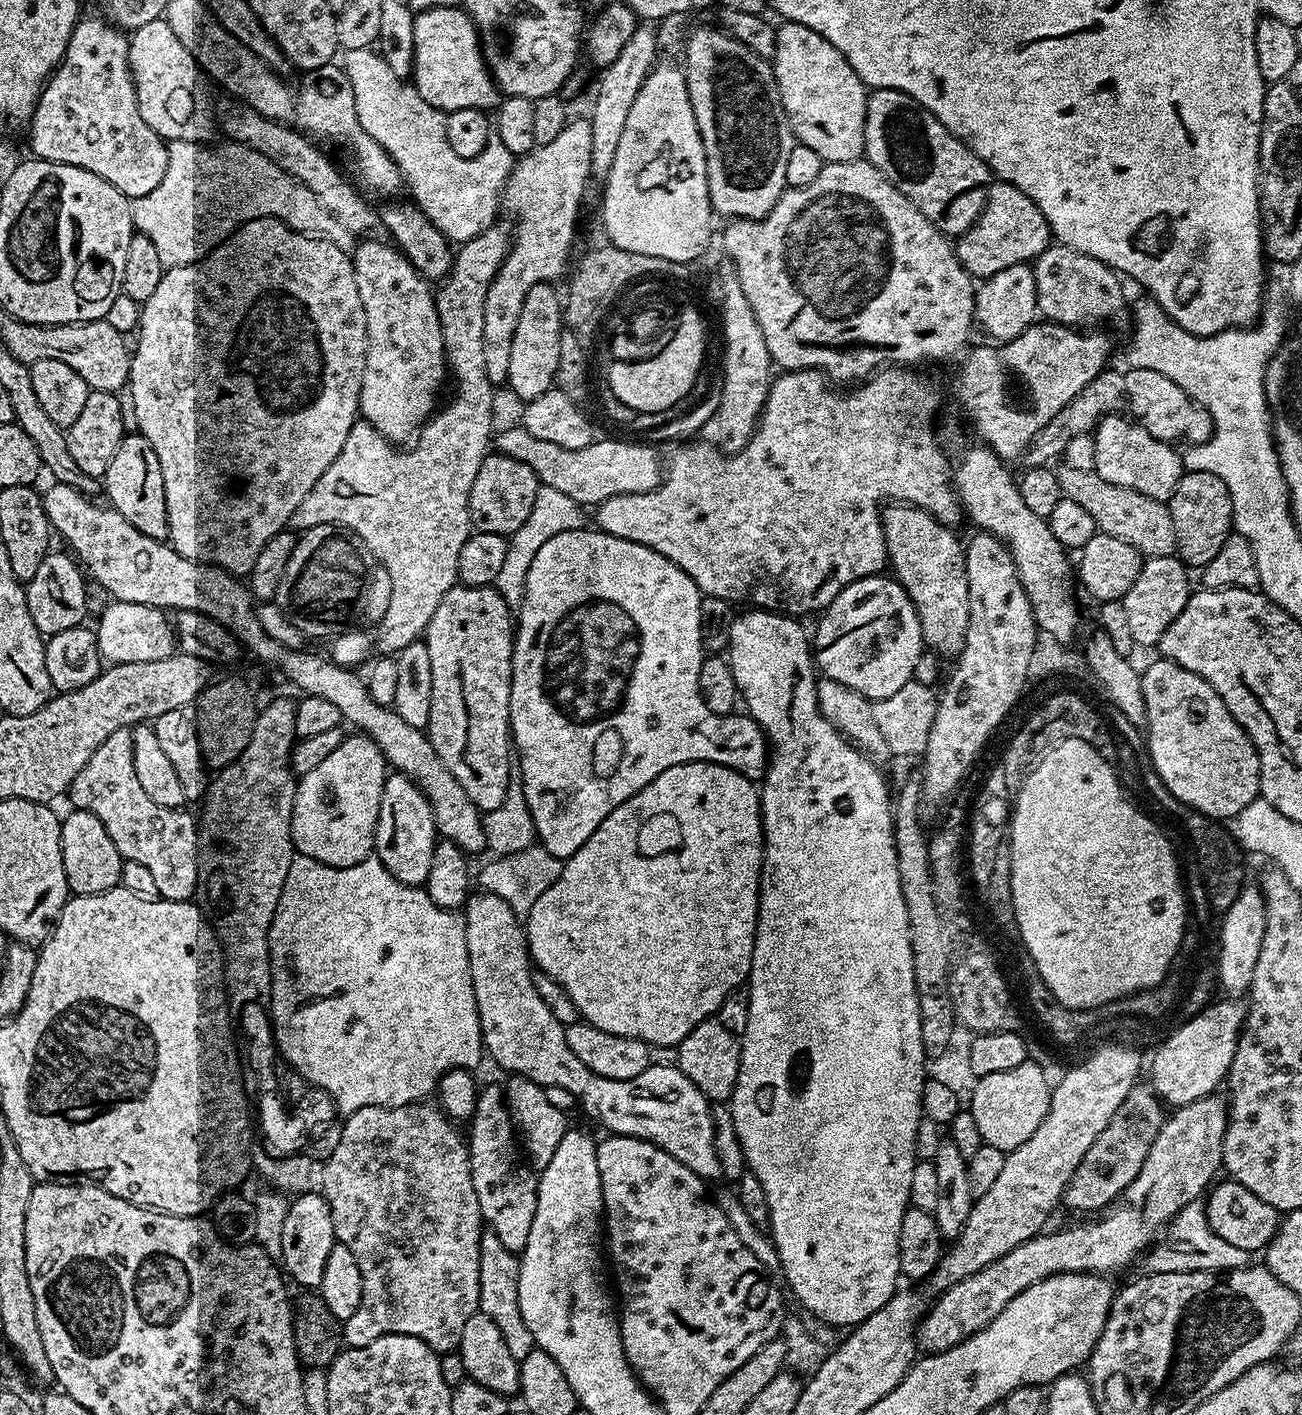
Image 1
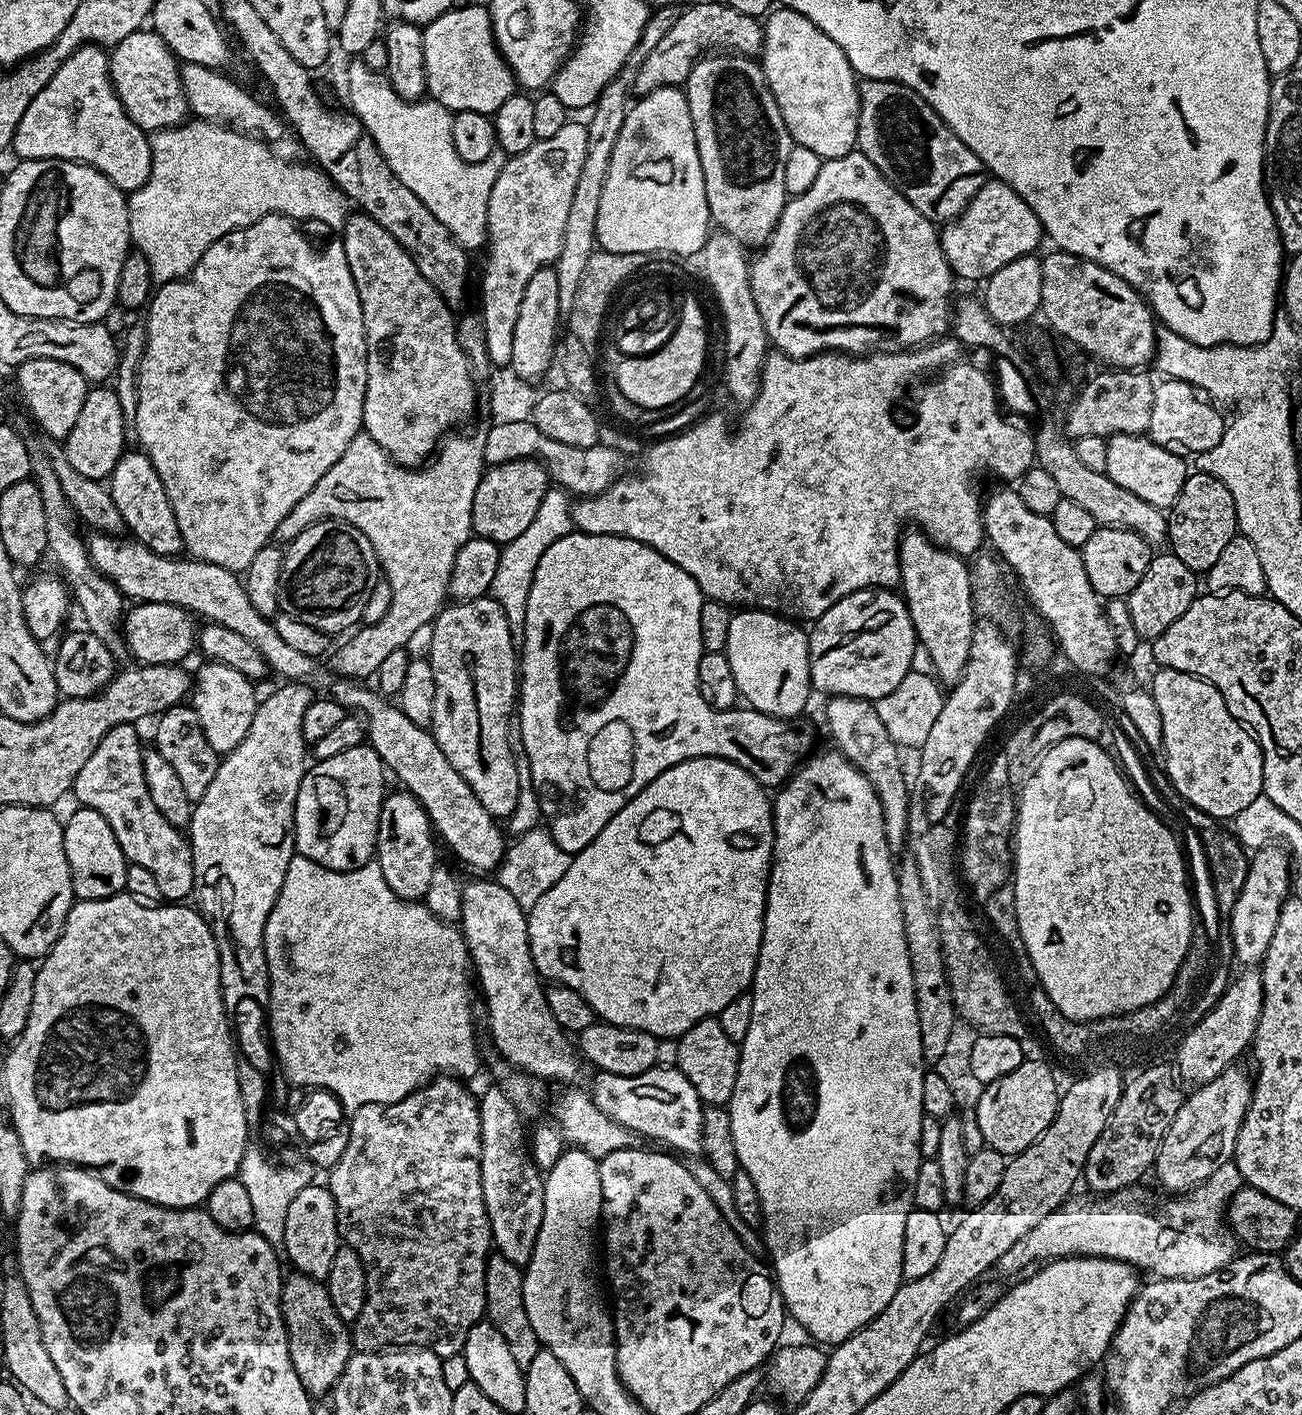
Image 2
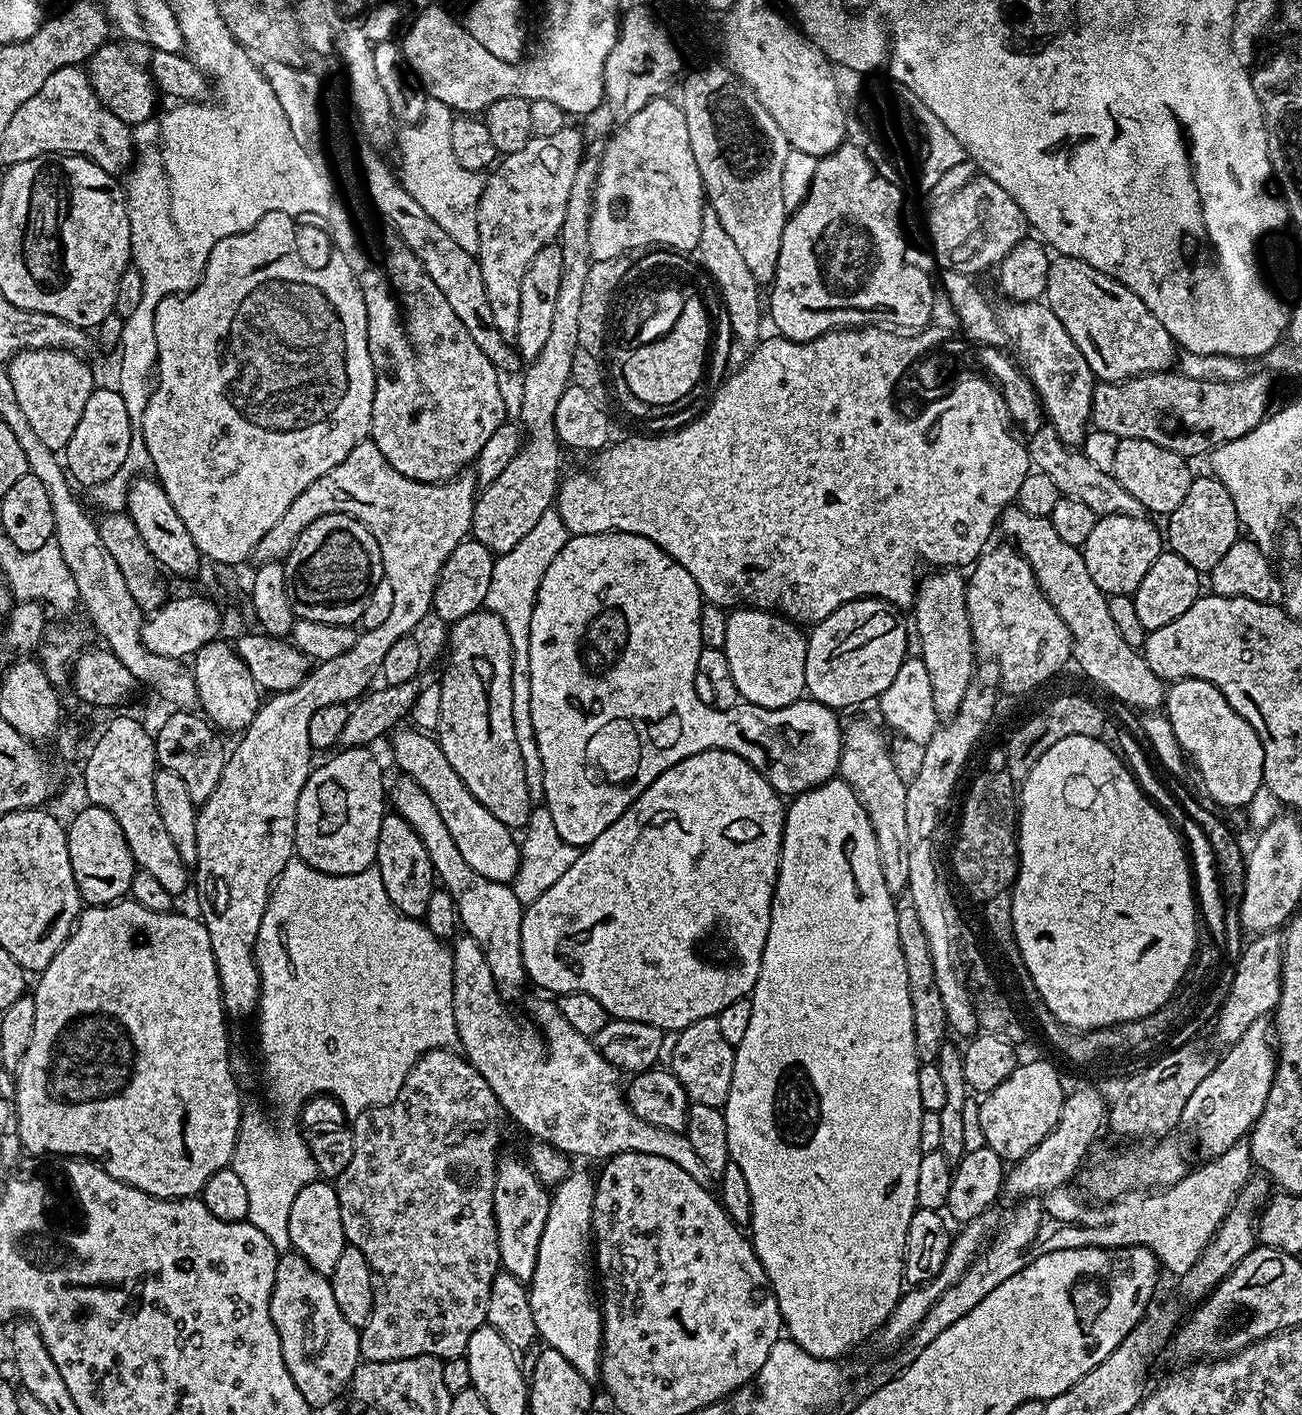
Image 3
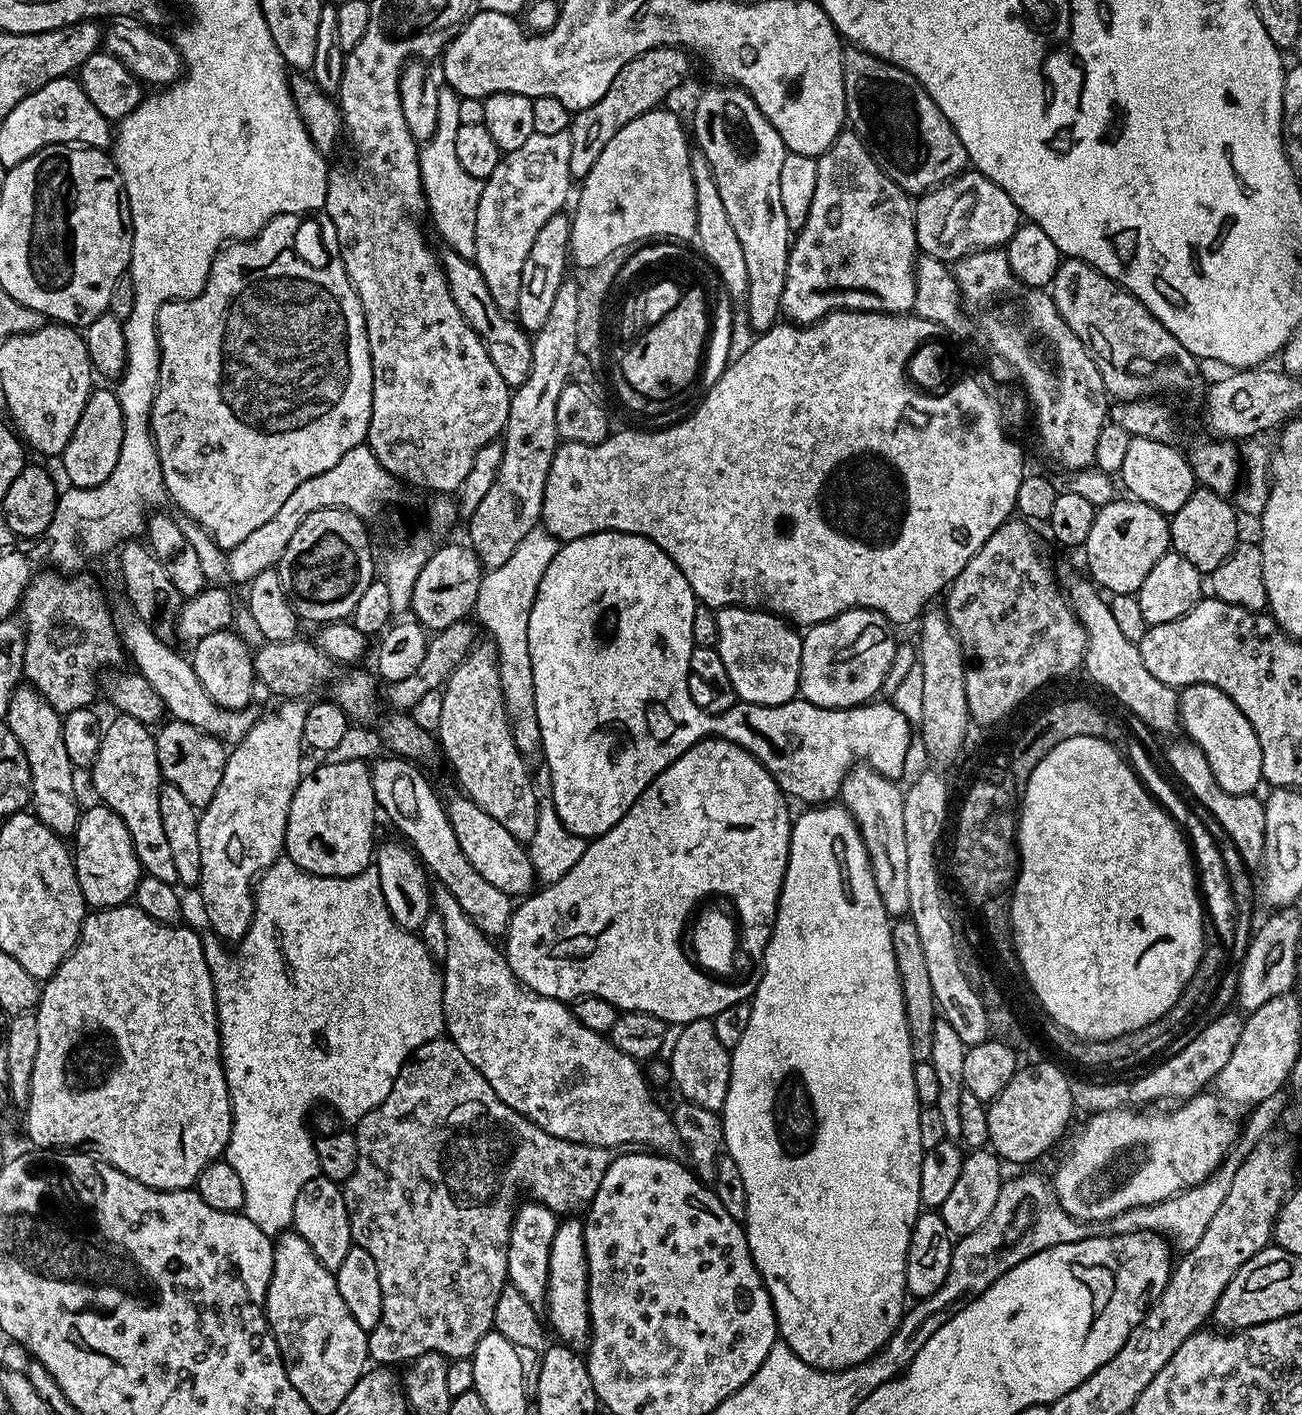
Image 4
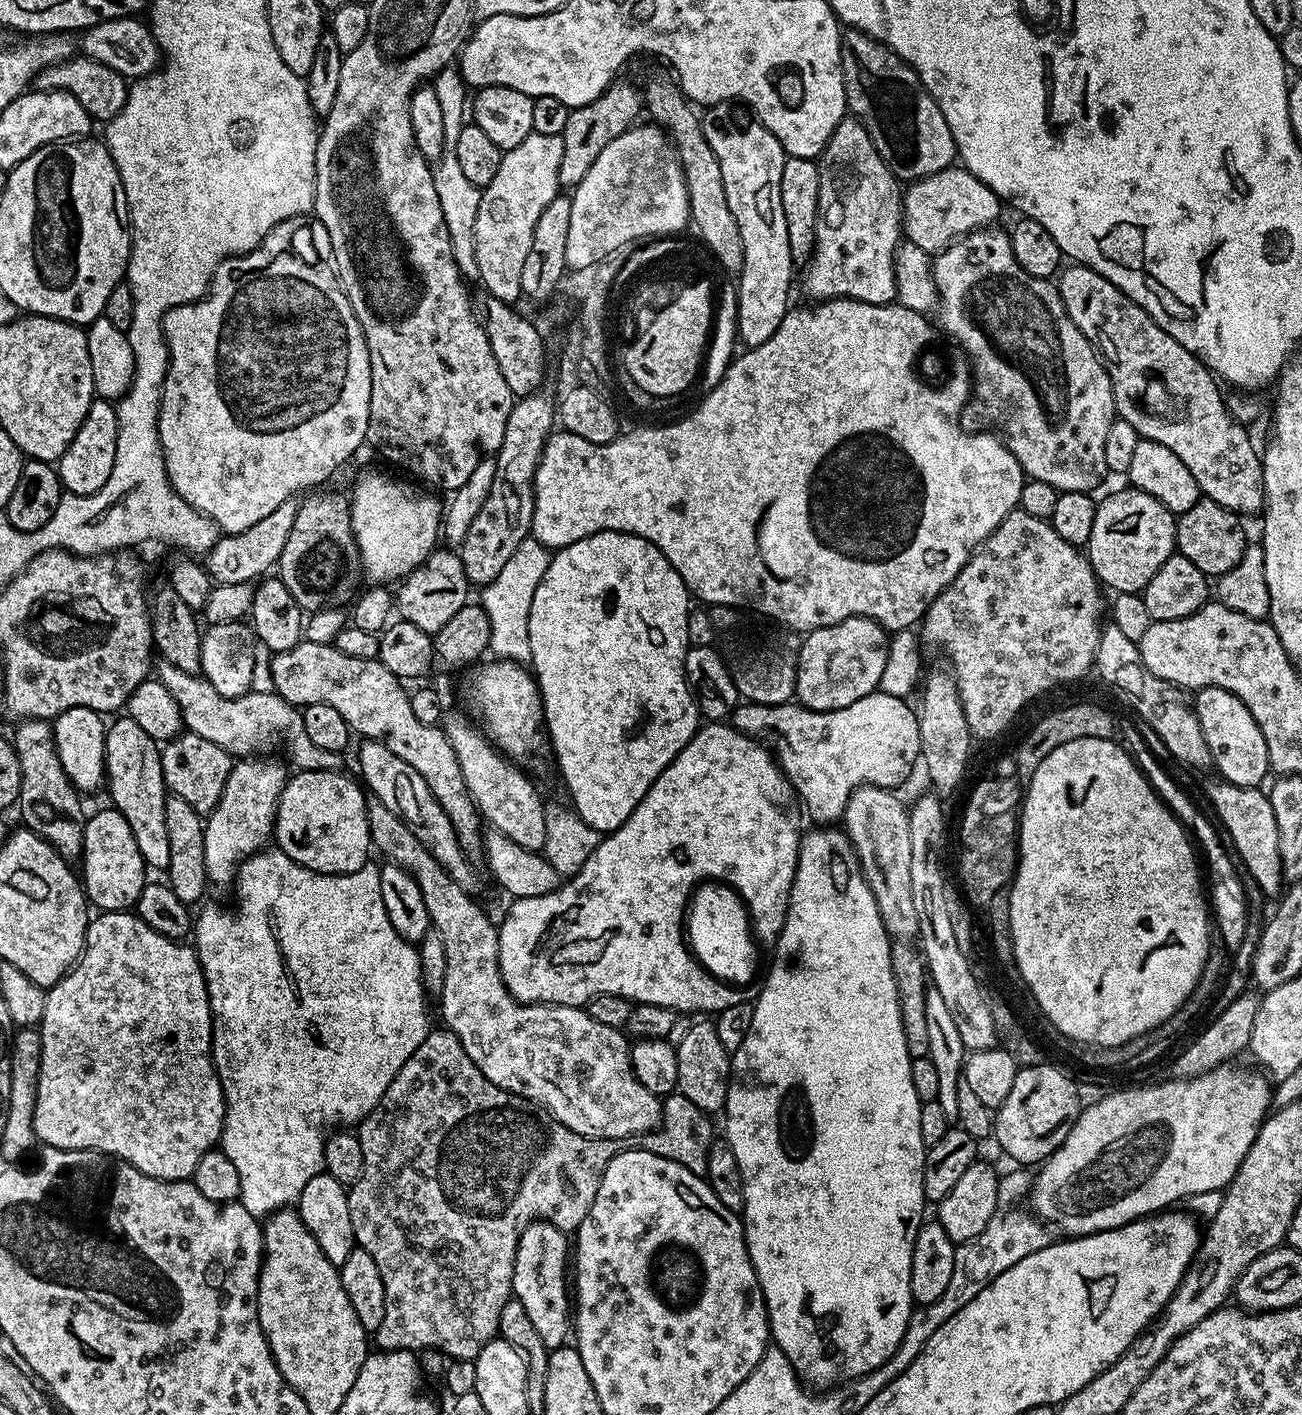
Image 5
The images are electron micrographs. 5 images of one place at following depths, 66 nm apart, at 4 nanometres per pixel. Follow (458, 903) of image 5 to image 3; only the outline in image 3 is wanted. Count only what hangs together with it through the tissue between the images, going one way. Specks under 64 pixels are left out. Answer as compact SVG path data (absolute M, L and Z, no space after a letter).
M467 934L455 937L451 945L452 961L454 962L454 1022L456 1023L456 1038L463 1055L486 1078L490 1090L496 1095L496 1101L505 1113L508 1112L529 1132L536 1136L537 1141L553 1144L555 1148L569 1157L585 1156L588 1160L607 1161L623 1152L641 1152L654 1154L658 1158L666 1158L674 1162L674 1166L682 1166L698 1186L711 1189L714 1177L706 1170L702 1158L694 1151L694 1146L684 1132L666 1130L662 1126L654 1126L632 1112L626 1099L626 1088L620 1079L622 1073L615 1068L596 1049L595 1043L589 1037L578 1034L566 1018L556 1009L555 1003L548 1002L537 1010L540 1028L544 1031L544 1040L532 1028L519 1028L514 1017L508 1013L509 1005L502 999L496 989L494 978L490 974L490 966L486 966L486 958Z

